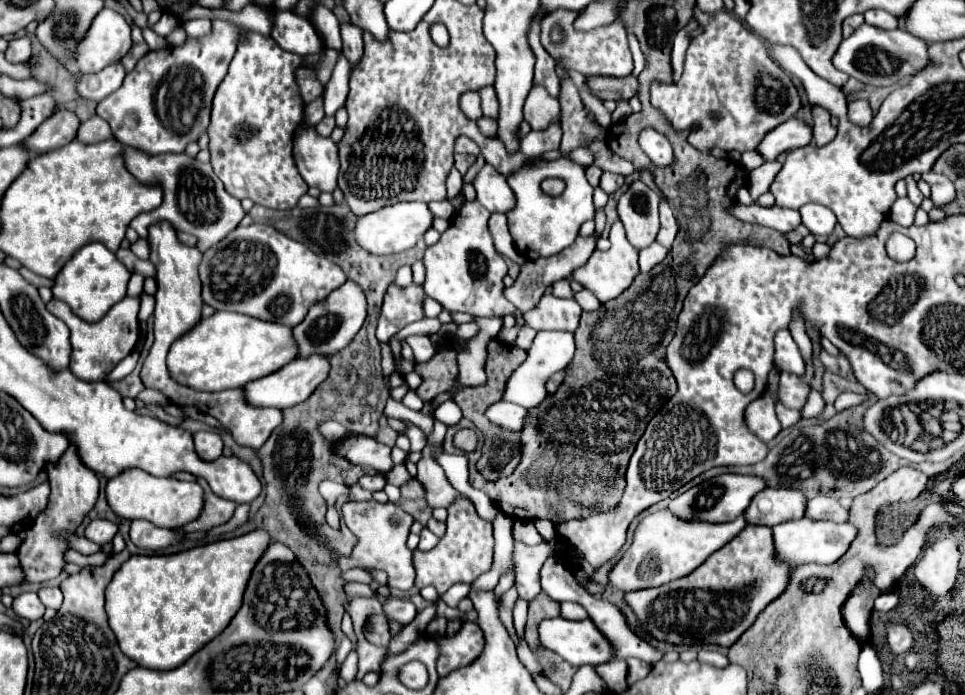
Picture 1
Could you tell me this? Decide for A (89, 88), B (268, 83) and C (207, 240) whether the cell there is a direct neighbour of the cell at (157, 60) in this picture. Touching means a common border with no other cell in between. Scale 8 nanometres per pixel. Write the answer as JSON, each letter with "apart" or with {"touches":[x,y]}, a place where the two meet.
{"A":{"touches":[116,89]},"B":{"touches":[221,80]},"C":{"touches":[152,154]}}

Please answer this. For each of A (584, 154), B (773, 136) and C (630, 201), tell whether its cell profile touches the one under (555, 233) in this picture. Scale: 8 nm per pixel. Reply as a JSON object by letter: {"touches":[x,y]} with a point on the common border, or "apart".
{"A":{"touches":[577,163]},"B":"apart","C":"apart"}

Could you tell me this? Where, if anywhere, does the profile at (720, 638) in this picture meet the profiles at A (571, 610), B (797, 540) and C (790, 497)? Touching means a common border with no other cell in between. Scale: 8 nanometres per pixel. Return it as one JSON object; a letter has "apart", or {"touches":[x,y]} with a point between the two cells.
{"A":"apart","B":{"touches":[776,551]},"C":{"touches":[760,525]}}

